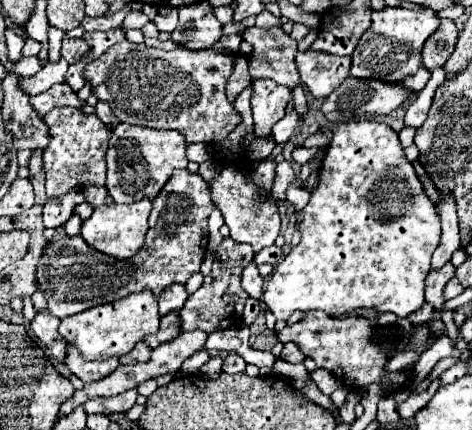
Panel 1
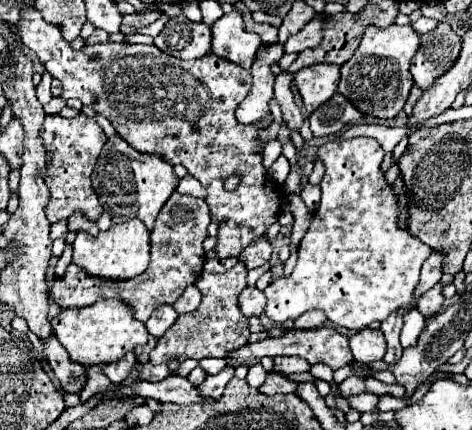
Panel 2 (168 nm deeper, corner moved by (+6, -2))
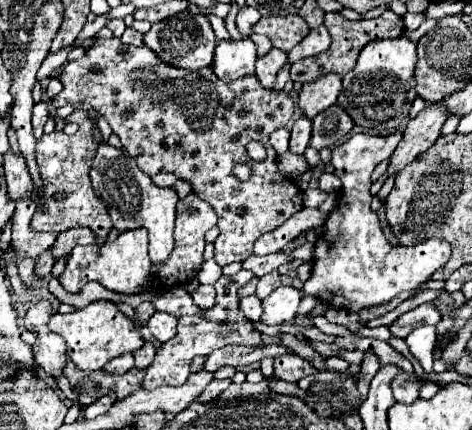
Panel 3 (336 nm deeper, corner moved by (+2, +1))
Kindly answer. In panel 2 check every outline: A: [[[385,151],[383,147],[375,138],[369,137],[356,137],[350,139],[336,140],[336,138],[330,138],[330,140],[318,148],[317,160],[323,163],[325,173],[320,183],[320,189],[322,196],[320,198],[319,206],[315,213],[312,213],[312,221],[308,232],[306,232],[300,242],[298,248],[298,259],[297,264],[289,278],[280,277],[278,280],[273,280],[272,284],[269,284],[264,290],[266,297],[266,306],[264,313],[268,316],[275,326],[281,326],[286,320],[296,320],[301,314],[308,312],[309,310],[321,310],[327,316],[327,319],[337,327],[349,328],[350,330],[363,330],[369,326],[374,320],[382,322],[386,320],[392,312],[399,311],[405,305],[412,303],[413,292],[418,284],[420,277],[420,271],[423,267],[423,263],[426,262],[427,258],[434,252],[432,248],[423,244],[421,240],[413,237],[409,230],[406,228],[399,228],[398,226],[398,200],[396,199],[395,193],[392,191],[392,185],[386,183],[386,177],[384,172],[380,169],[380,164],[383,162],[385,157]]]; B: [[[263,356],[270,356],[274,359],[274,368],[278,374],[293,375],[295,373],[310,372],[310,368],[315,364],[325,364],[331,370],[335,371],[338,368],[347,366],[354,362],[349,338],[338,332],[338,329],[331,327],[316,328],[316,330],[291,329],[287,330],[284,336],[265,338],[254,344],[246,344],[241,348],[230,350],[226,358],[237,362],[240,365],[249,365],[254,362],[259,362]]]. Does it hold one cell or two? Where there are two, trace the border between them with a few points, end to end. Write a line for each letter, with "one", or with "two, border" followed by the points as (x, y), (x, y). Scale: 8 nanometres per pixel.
A: one
B: two, border (274, 359), (277, 356), (298, 356), (312, 364)

